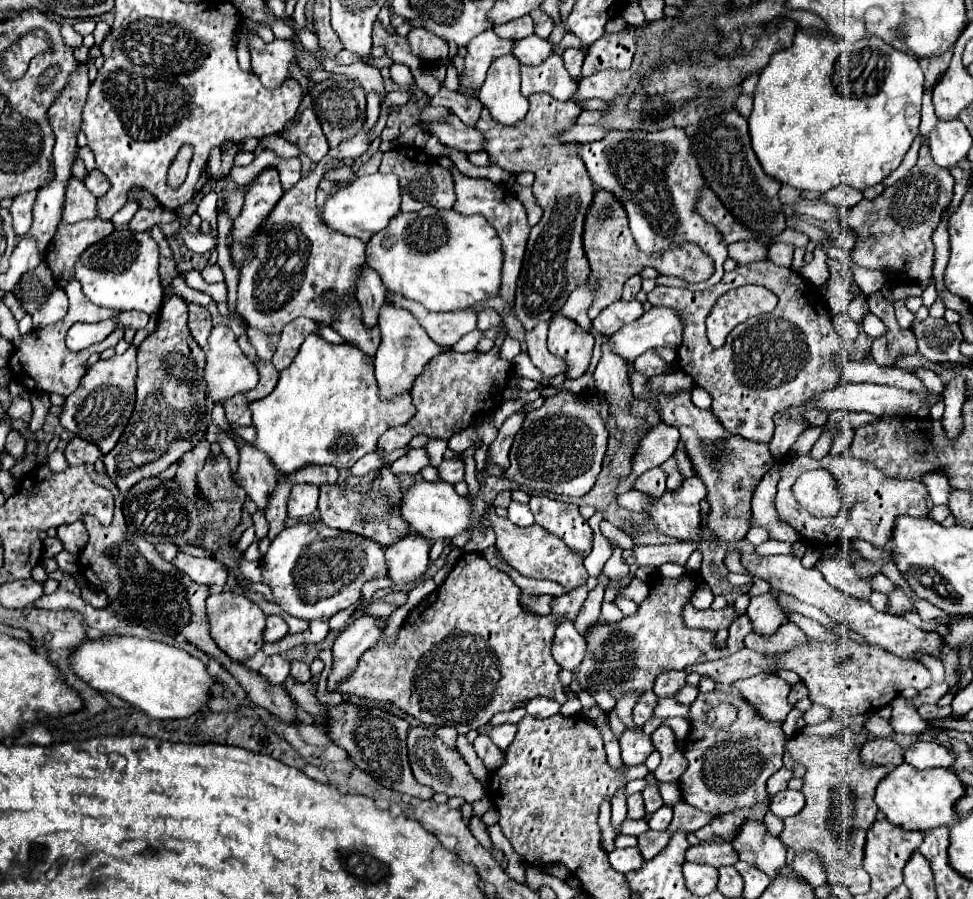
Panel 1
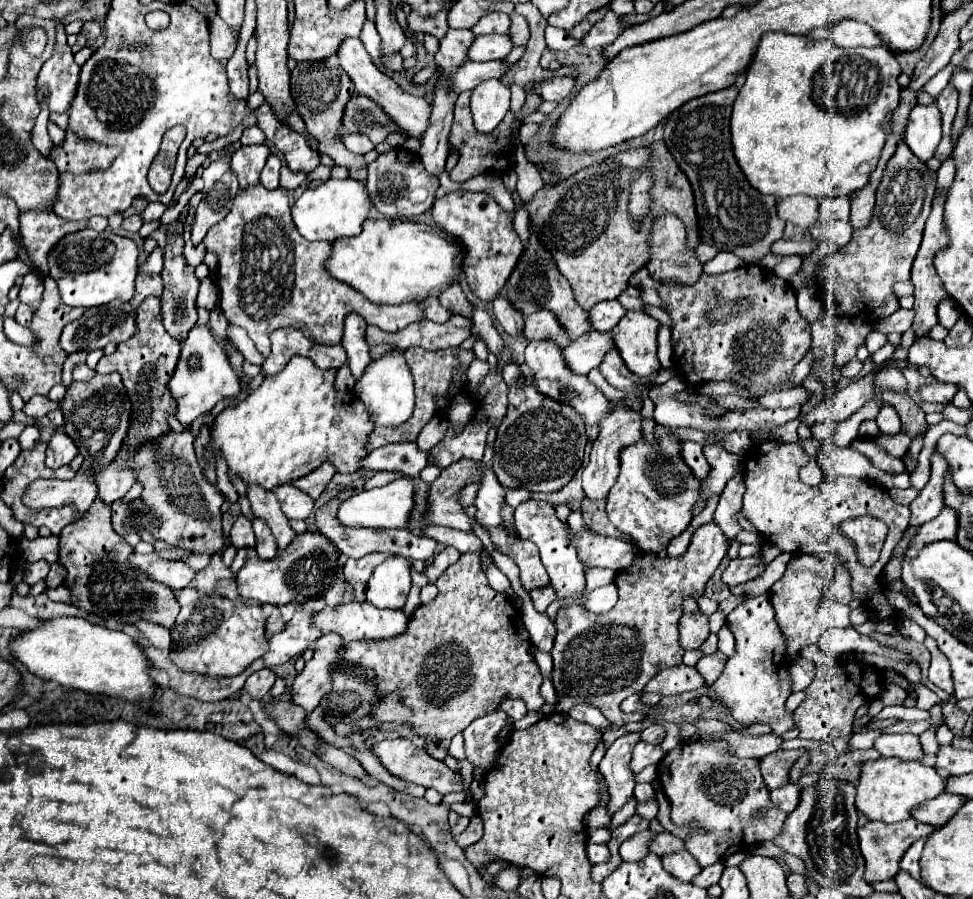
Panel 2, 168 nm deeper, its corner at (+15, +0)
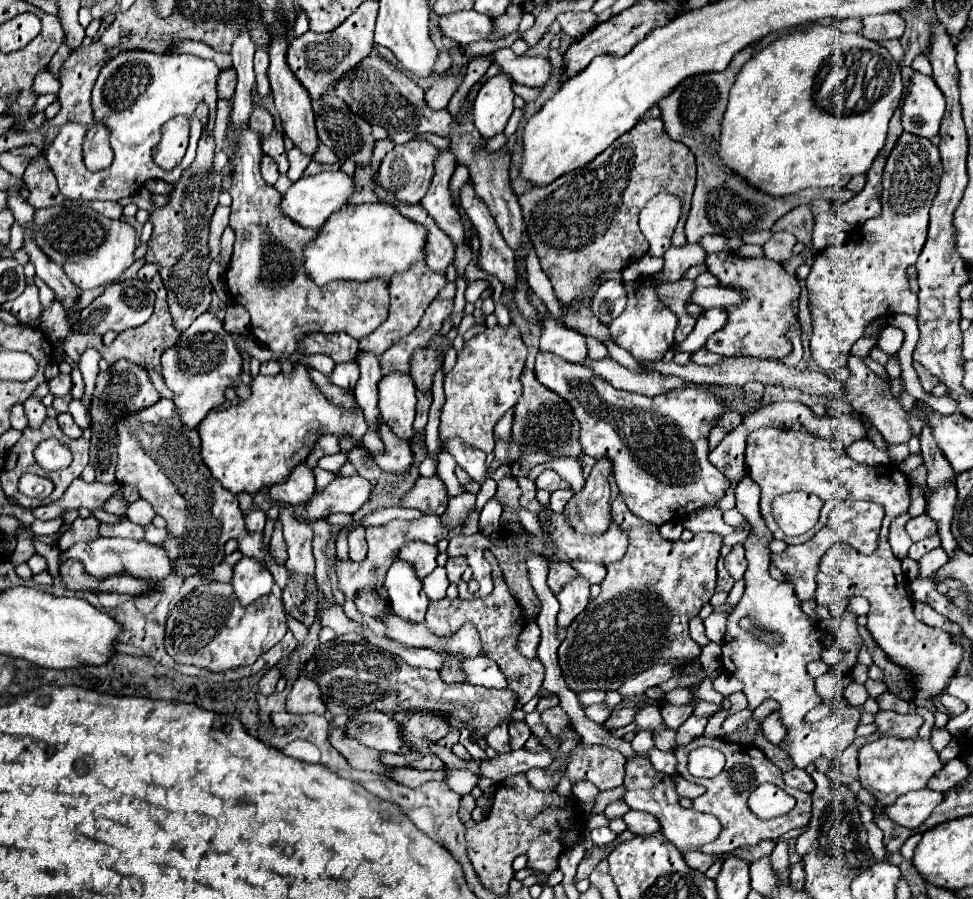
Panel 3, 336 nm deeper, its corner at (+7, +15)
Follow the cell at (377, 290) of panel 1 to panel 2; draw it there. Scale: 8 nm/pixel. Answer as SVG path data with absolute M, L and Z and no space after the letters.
M353 313L347 315L345 319L345 333L343 333L343 341L341 345L347 351L349 357L349 369L355 377L361 377L363 367L367 367L371 355L369 355L369 347L365 343L365 319L361 319L361 315Z

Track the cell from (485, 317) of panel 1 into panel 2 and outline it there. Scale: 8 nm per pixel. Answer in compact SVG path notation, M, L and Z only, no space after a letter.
M459 285L449 287L449 291L443 291L443 293L439 295L439 301L441 301L441 305L443 305L451 315L473 317L475 307L467 301L467 297L465 297L465 293L461 291Z

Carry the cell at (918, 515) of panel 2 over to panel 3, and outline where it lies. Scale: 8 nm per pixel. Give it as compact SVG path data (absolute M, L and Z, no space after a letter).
M943 486L937 488L935 492L929 494L929 516L937 522L939 526L939 536L941 536L941 546L943 550L949 554L949 558L953 558L955 550L957 550L957 542L951 536L951 518L953 518L953 508L955 508L955 498L957 498L957 490L955 486Z

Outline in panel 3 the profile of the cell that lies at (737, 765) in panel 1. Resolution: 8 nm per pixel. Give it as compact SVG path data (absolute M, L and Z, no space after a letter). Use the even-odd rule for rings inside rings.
M701 736L701 738L693 740L693 744L687 744L685 748L675 750L675 754L677 754L677 762L679 762L679 774L681 774L685 780L689 780L689 782L703 784L703 786L707 788L707 792L705 792L703 796L699 796L699 798L693 800L693 808L699 810L699 812L709 812L709 814L717 816L717 818L721 820L721 824L723 824L723 830L721 830L719 838L717 838L715 842L703 846L703 848L699 848L701 852L705 852L705 854L723 854L723 852L731 852L731 850L735 850L735 848L755 846L755 844L759 844L759 842L763 842L763 840L775 840L775 838L783 836L785 832L789 832L789 830L793 830L793 828L799 828L799 826L809 824L809 818L811 818L811 794L789 788L789 786L783 782L781 770L779 770L773 762L769 762L769 760L765 758L765 754L763 754L759 748L755 748L753 744L751 744L751 746L747 746L747 744L741 746L741 744L735 744L735 742ZM699 746L711 746L711 748L717 748L717 750L721 750L721 752L725 754L727 764L725 764L725 768L723 768L723 772L721 772L719 776L715 776L715 778L695 778L695 776L691 776L691 774L685 774L685 762L687 762L687 758L689 758L689 752L695 750L695 748L699 748ZM761 782L773 782L773 784L777 784L781 790L787 790L787 794L791 794L793 798L797 798L795 808L793 808L789 814L781 816L781 818L771 818L771 820L761 820L761 818L757 818L757 816L747 808L747 798L749 798L749 794L751 794Z

